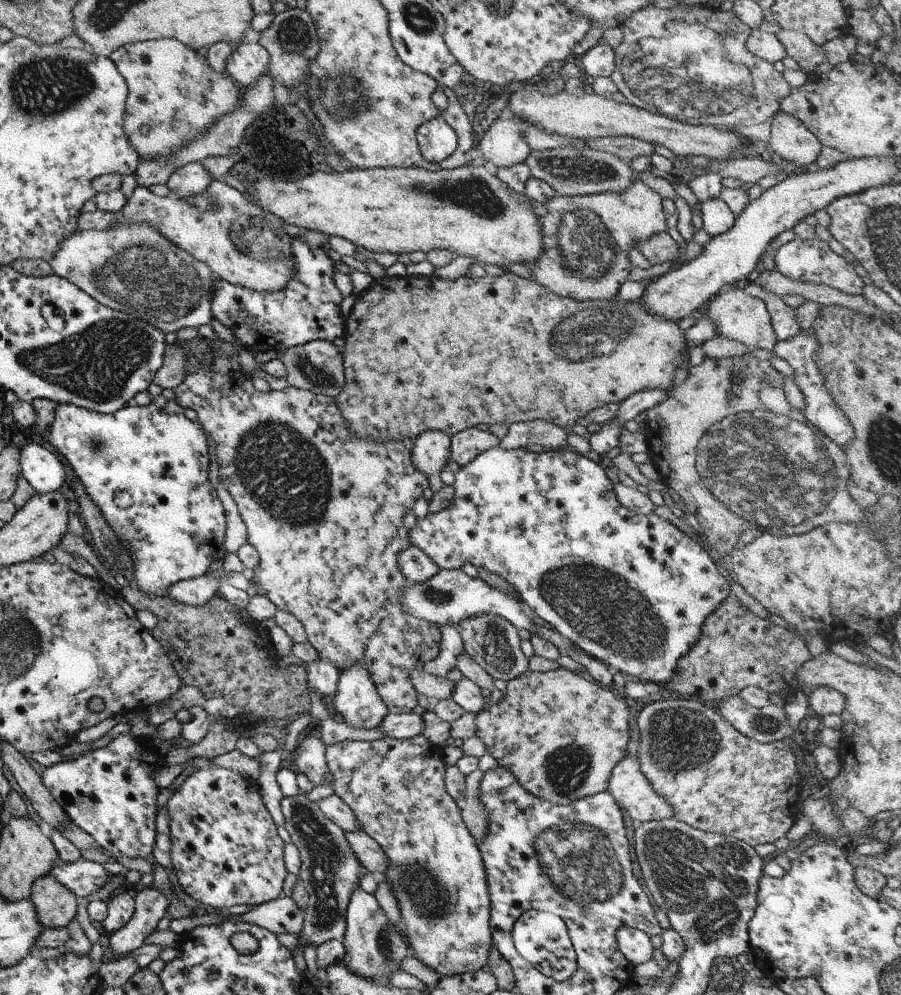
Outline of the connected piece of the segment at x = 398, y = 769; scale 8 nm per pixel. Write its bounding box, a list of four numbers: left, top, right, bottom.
[324,735,492,976]

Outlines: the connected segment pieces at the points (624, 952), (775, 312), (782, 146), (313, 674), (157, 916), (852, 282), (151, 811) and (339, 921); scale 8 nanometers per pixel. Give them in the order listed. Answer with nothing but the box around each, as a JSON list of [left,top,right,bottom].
[[615,927,654,966],[742,284,800,340],[767,112,822,170],[301,658,338,698],[109,886,169,957],[773,236,864,295],[41,731,167,858],[279,794,361,949]]

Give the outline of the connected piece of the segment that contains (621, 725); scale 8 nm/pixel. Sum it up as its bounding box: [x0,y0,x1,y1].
[475,667,629,806]

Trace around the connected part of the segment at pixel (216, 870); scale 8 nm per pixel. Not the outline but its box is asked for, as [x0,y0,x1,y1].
[163,765,287,912]

